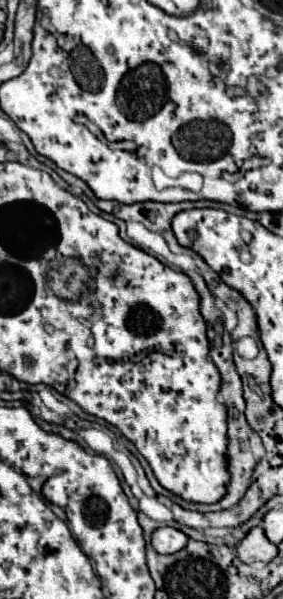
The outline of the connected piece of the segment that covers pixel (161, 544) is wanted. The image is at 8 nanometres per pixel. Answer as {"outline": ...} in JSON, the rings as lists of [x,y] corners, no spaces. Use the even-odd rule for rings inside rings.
{"outline":[[[161,526],[153,532],[151,536],[151,546],[159,552],[159,554],[173,554],[179,552],[183,546],[187,546],[187,536],[173,528],[173,526]]]}

